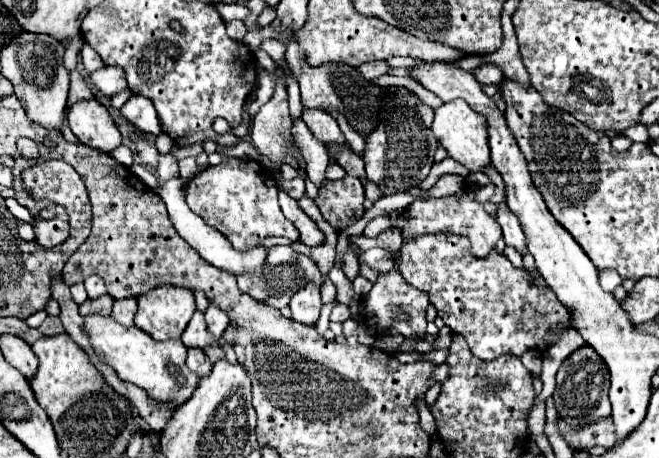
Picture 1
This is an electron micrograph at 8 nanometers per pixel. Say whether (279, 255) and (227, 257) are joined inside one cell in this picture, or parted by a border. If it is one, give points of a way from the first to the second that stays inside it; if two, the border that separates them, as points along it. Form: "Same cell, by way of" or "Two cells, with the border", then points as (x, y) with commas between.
Two cells, with the border (259, 274), (261, 272), (261, 269), (263, 269), (264, 264), (267, 262), (269, 249)

